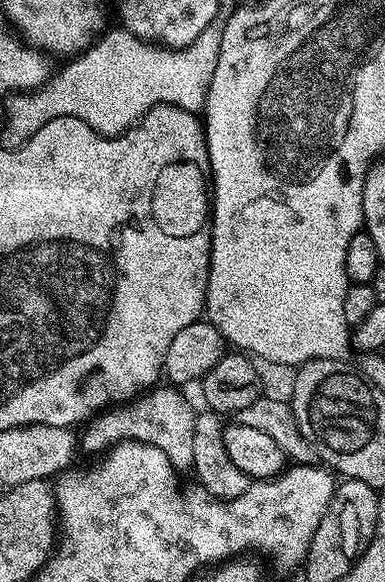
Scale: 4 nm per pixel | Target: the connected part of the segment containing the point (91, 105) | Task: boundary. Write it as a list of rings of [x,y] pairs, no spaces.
[[[223,22],[211,23],[193,44],[182,46],[180,50],[160,48],[142,38],[133,36],[122,28],[108,29],[95,39],[95,43],[82,54],[72,57],[68,66],[63,66],[52,75],[46,85],[31,92],[31,102],[27,102],[27,134],[37,132],[35,126],[43,118],[53,120],[57,116],[73,116],[85,120],[104,136],[118,136],[123,133],[123,101],[127,98],[127,81],[131,70],[135,70],[135,110],[142,116],[154,106],[180,106],[183,110],[199,112],[206,107],[209,84],[213,84],[213,71],[217,69],[221,56],[221,36]]]

